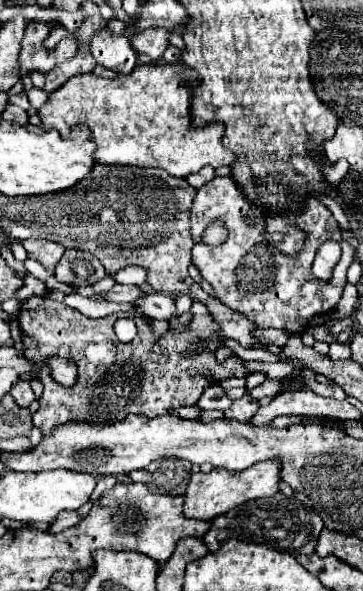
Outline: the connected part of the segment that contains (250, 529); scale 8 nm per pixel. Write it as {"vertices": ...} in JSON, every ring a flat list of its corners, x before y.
{"vertices":[[274,494,270,498,258,498,244,502,230,510,230,514,218,516,206,536,202,538,210,550,218,550,220,542,228,538,238,538,242,542,252,542,252,544,264,544,282,552,288,552,292,556,300,554,312,554,318,542,318,536,322,532,324,524,318,514,310,506,300,504,294,496,284,496,284,494]]}

